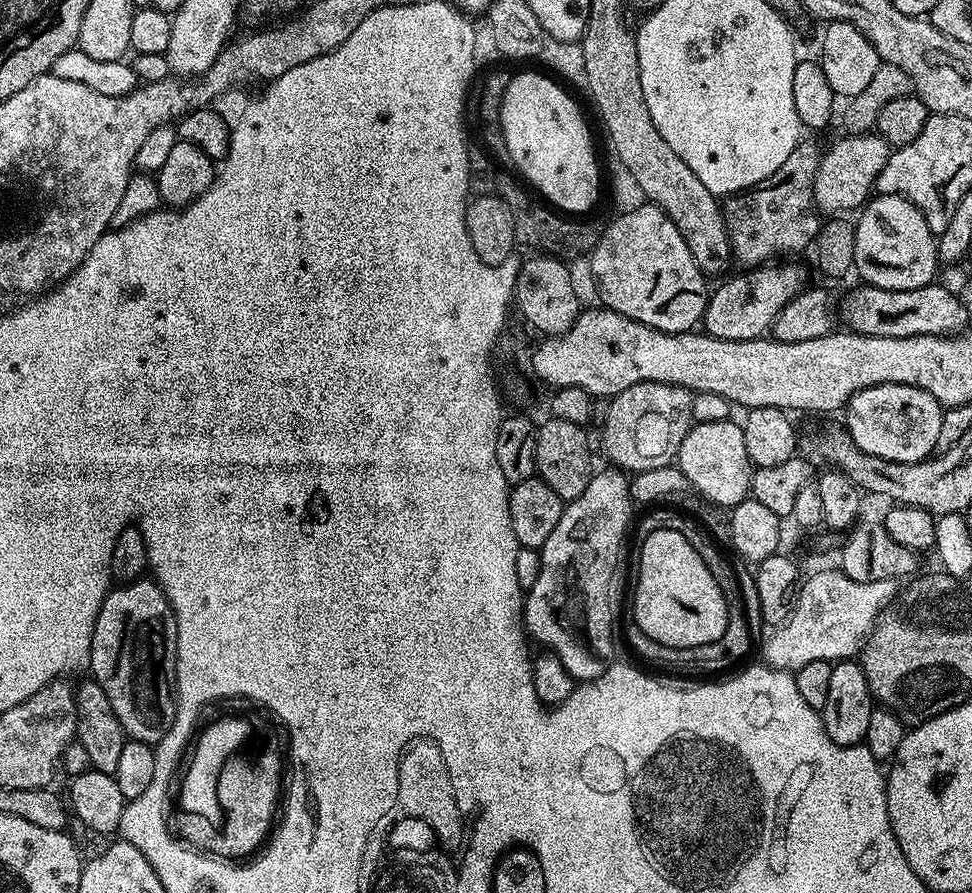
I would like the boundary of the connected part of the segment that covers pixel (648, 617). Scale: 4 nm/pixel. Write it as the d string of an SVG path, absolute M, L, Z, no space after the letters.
M654 530L640 544L640 573L632 596L631 619L654 642L671 648L706 646L718 642L726 630L728 603L706 562L678 534L678 530Z

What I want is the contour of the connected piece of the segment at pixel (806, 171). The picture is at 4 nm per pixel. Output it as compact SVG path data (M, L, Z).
M801 142L796 149L774 170L770 182L765 182L746 192L737 192L723 201L724 221L728 238L732 243L735 263L740 266L764 266L772 255L783 252L800 252L813 247L822 225L817 211L812 187L818 170L822 148L816 144Z

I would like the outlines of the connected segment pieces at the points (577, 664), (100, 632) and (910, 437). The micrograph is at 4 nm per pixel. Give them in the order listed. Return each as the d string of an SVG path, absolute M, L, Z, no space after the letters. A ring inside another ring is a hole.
M597 471L589 480L586 490L577 500L565 503L562 518L554 526L554 534L538 549L542 570L534 586L527 589L524 597L524 627L533 641L537 640L541 649L557 656L573 681L587 682L596 680L613 663L612 657L612 600L608 591L612 588L612 575L620 560L620 547L624 535L633 523L632 508L634 501L629 492L629 477L623 471Z
M155 579L121 583L99 601L92 648L86 660L92 663L91 679L110 698L125 737L159 745L176 720L176 619Z
M883 384L856 392L843 409L843 416L843 427L848 429L850 438L854 438L858 450L898 466L915 466L933 453L938 430L942 428L944 408L918 386Z

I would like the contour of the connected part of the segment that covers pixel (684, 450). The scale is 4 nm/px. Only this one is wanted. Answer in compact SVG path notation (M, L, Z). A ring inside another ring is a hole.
M729 418L722 422L693 423L692 428L682 438L674 453L674 460L689 479L691 491L705 496L712 504L723 510L731 510L735 504L749 499L750 482L754 466L746 454L746 438L743 427Z

